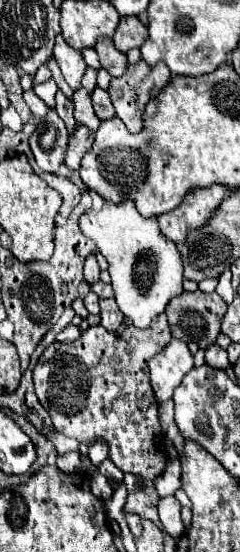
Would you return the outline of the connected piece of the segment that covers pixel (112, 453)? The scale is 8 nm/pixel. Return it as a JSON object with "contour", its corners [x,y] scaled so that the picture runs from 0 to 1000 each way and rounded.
{"contour":[[[692,569],[650,572],[608,598],[558,594],[525,576],[492,601],[375,591],[317,620],[208,623],[142,663],[150,717],[200,743],[225,779],[358,808],[442,801],[450,830],[508,855],[542,855],[592,870],[592,884],[533,895],[517,931],[567,928],[583,938],[633,942],[667,960],[675,949],[650,924],[667,899],[642,888],[642,866],[675,859],[700,826],[658,764],[658,728],[617,685],[617,652],[675,638],[708,616]]]}

